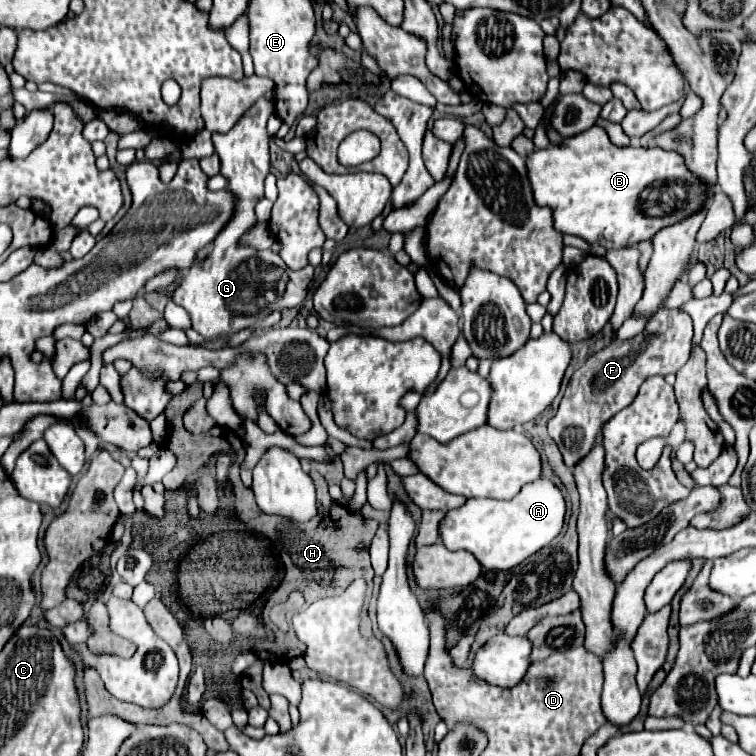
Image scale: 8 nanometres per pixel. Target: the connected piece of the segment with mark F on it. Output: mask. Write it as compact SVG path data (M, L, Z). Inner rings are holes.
M662 308L654 314L650 324L646 324L644 332L628 342L630 350L622 348L622 342L612 342L604 350L592 354L570 378L560 408L548 422L548 434L558 444L568 468L574 468L574 464L590 452L600 426L610 420L610 416L634 402L638 388L646 378L656 374L676 374L686 364L692 348L692 318L686 312Z

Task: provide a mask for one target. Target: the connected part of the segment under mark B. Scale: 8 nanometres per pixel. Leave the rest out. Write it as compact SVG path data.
M594 126L586 132L566 138L562 146L548 146L544 150L534 150L528 160L528 178L534 190L534 200L540 206L550 206L554 210L554 228L564 234L574 234L590 244L600 244L606 250L636 246L694 212L700 212L706 204L708 186L694 176L678 152L662 150L658 146L614 146L604 128Z

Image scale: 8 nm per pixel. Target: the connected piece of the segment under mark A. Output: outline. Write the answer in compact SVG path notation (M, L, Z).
M540 478L526 484L512 500L470 498L464 506L450 510L440 524L440 538L448 550L468 550L478 556L486 570L510 570L548 546L562 532L564 516L564 494L552 480Z

